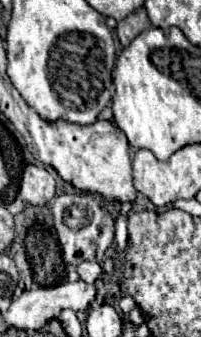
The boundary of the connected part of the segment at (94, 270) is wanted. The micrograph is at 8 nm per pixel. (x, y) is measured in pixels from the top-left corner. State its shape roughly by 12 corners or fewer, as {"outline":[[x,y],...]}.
{"outline":[[97,262],[77,266],[77,272],[85,282],[93,282],[103,270]]}

